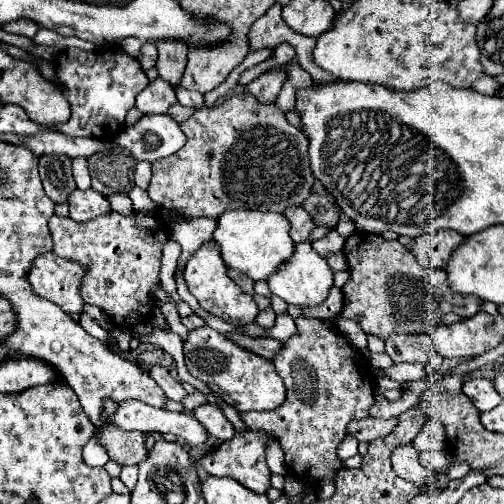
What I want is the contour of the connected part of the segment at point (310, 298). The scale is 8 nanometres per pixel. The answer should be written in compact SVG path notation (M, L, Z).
M300 242L294 246L294 254L274 272L268 276L268 286L272 294L280 296L284 302L294 304L294 306L316 306L326 300L330 288L334 286L332 282L332 270L326 264L326 260L312 248L310 242Z

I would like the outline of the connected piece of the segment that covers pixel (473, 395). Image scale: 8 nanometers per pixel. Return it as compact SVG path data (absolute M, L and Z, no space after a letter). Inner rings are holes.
M474 378L474 380L464 382L462 392L472 400L472 404L474 404L480 412L492 410L492 408L496 408L496 406L502 402L502 398L500 398L500 394L496 392L492 380L486 380L486 378Z

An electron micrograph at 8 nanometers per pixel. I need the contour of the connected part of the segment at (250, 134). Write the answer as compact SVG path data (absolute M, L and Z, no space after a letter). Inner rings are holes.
M234 94L220 106L194 112L182 126L186 144L176 156L152 164L152 180L148 186L150 198L160 206L174 210L182 218L216 218L224 210L268 210L284 212L288 206L300 206L312 190L312 170L308 164L308 138L292 126L274 104L256 104L252 94Z

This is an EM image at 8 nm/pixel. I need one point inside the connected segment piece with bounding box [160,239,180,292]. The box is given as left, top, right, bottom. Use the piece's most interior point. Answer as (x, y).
(171, 251)

